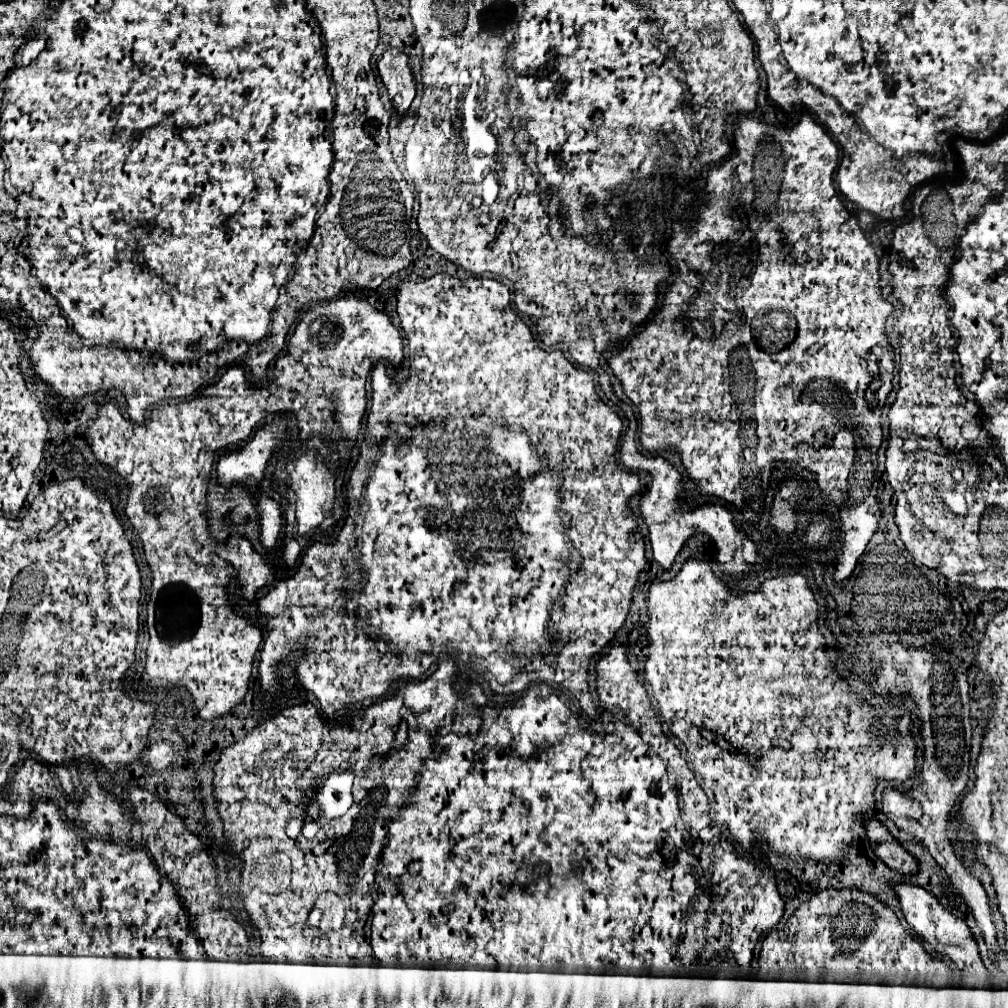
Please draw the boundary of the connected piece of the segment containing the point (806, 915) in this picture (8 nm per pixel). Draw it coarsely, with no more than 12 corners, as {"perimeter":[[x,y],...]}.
{"perimeter":[[822,890],[756,978],[950,986],[876,896]]}

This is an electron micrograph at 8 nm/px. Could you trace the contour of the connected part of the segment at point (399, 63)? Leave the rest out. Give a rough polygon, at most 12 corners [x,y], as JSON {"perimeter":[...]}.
{"perimeter":[[388,48],[378,62],[394,110],[404,116],[416,88],[408,56]]}

